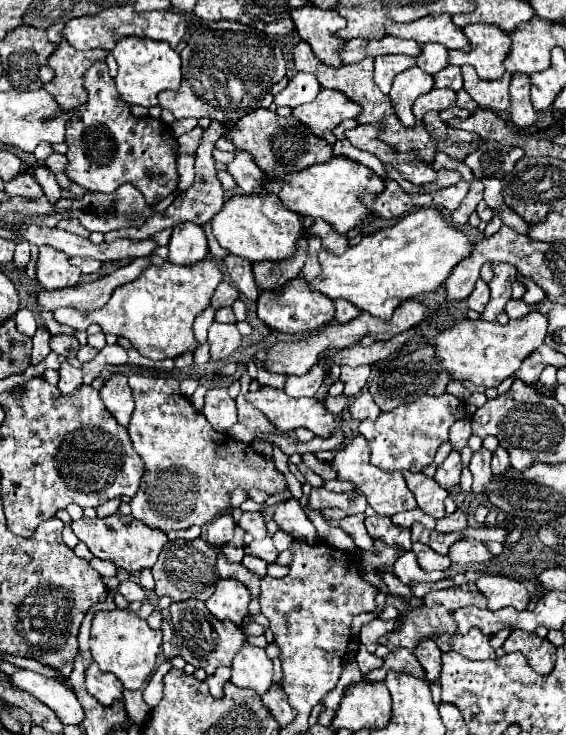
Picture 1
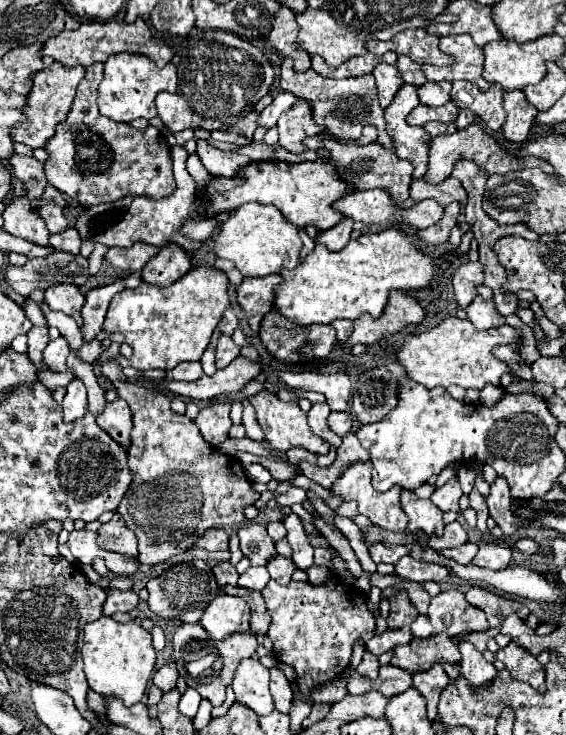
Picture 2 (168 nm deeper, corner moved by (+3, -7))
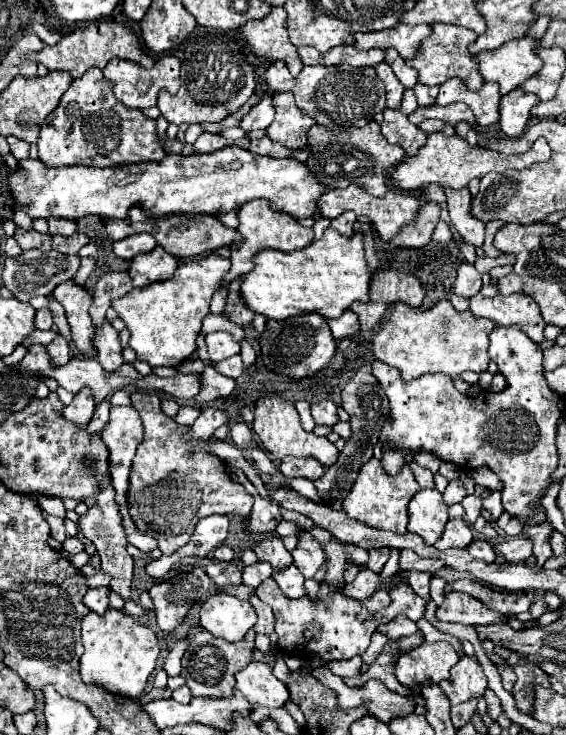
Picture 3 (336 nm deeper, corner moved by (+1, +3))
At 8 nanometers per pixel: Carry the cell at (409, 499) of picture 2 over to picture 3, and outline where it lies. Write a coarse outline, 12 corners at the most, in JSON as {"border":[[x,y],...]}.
{"border":[[420,490],[408,512],[408,532],[432,546],[448,522],[438,490]]}

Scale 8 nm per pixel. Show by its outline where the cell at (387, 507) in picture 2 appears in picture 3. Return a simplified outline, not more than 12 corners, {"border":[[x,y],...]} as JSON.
{"border":[[368,460],[344,500],[366,526],[406,534],[420,486],[408,464],[396,476]]}

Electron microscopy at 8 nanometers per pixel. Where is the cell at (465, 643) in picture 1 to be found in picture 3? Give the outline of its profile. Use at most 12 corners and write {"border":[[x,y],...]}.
{"border":[[464,656],[438,684],[450,704],[482,698],[482,666]]}

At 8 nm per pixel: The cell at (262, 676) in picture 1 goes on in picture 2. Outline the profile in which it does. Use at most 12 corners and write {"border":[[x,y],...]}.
{"border":[[244,658],[232,680],[236,700],[258,716],[274,710],[268,668]]}

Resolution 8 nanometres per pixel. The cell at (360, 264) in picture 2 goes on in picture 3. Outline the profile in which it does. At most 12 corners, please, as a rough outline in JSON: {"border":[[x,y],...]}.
{"border":[[362,232],[264,248],[240,296],[272,320],[368,302]]}

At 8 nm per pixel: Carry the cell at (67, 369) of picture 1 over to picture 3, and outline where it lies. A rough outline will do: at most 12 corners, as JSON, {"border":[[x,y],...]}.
{"border":[[92,394],[74,396],[64,408],[64,418],[86,428],[96,406]]}

